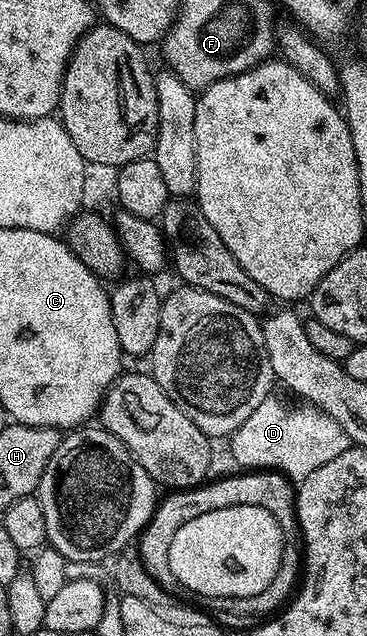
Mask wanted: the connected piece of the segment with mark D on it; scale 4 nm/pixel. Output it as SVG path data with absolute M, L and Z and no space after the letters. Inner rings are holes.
M270 396L260 402L251 416L230 435L231 454L247 470L282 472L293 482L306 479L316 468L349 449L349 437L339 424L316 406L287 406ZM298 406L298 407L297 407Z

